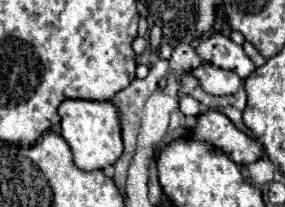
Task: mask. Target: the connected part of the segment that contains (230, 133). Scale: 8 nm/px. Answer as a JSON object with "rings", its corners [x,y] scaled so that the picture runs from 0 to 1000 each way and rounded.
{"rings":[[[726,531],[719,551],[691,560],[691,609],[670,647],[691,676],[726,676],[775,715],[839,802],[902,783],[923,754],[909,686],[832,628],[811,580],[761,531]]]}

